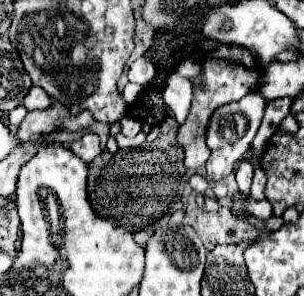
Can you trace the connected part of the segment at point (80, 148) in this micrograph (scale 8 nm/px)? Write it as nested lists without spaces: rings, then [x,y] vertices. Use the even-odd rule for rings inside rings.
[[[89,132],[89,134],[85,134],[81,140],[73,142],[73,144],[69,146],[69,150],[73,150],[83,162],[91,162],[93,158],[97,158],[97,156],[101,154],[99,136],[93,134],[93,132]]]

